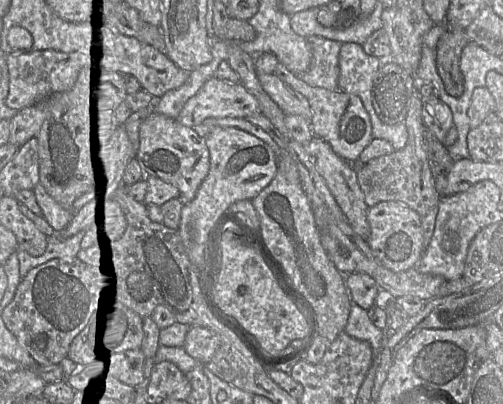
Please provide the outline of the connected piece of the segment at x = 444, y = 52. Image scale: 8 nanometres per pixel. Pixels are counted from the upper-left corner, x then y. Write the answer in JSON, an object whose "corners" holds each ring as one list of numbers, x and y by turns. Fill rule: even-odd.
{"corners":[[448,21,437,24,443,25,443,33,434,48,436,70,445,92,450,96,460,97,464,86,459,61,461,51,468,43,468,37,465,29]]}

